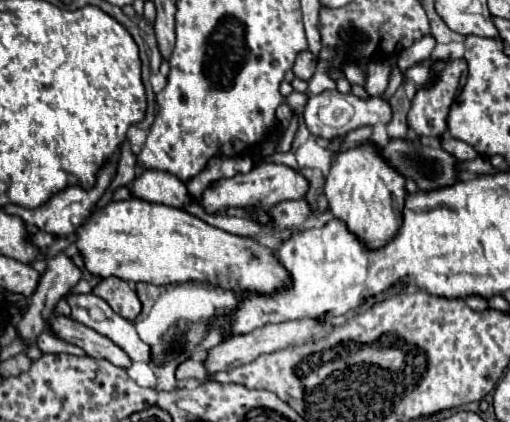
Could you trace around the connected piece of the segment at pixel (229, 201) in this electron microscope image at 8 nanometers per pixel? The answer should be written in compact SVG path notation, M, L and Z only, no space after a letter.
M260 164L246 174L236 174L234 178L220 178L208 184L206 190L202 192L202 202L198 204L204 208L206 214L224 214L228 208L246 208L246 206L270 208L286 200L284 196L296 196L296 200L300 200L304 198L306 190L308 190L308 182L300 172L282 164Z

